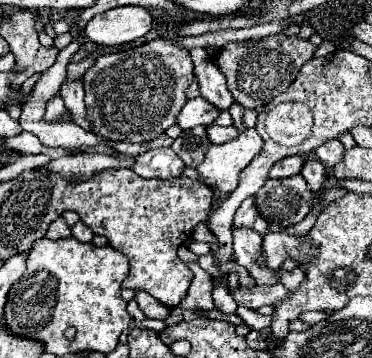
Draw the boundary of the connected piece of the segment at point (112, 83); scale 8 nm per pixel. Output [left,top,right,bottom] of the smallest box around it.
[84,40,194,143]

